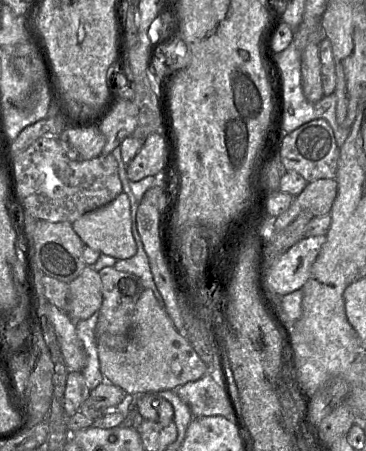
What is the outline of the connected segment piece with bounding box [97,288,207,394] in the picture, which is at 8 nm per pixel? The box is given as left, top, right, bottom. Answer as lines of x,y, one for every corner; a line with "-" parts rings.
144,288
133,312
133,326
125,349
97,344
100,372
106,382
120,387
127,394
158,393
173,390
207,374
207,366
189,341
175,328
149,288

